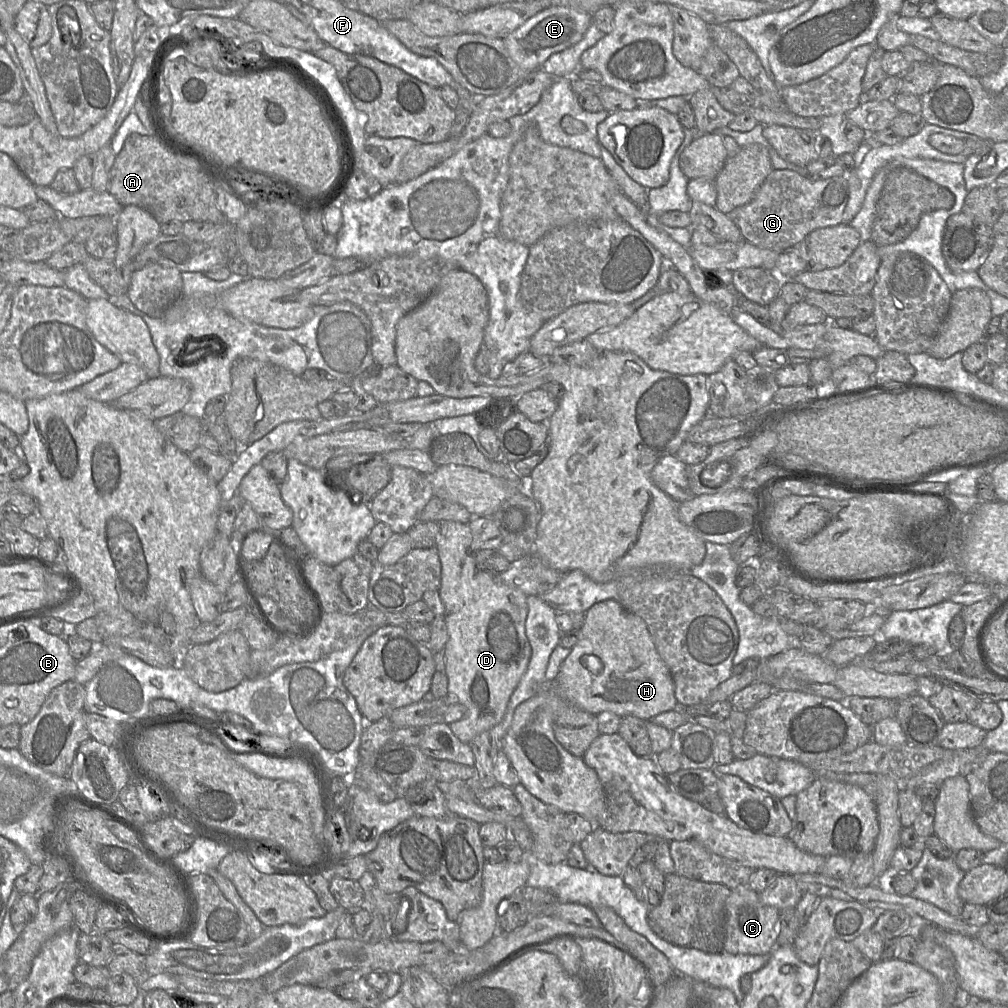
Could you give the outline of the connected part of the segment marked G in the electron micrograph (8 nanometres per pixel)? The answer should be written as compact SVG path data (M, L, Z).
M773 169L751 201L726 215L739 228L746 242L762 249L783 252L816 229L841 224L848 199L849 186L844 175L810 180L792 170Z

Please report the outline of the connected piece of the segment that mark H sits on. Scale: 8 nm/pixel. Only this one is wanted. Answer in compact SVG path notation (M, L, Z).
M616 600L601 601L585 612L578 641L562 663L555 681L564 700L594 715L613 712L621 718L634 716L648 721L679 708L671 671L658 653L647 624Z

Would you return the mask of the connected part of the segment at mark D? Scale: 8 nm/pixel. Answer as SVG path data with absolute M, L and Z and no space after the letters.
M443 521L439 525L436 548L441 562L439 594L445 606L448 631L444 647L448 693L452 703L461 703L466 707L464 717L449 724L449 728L462 743L469 744L477 735L489 731L502 720L510 697L528 667L531 647L525 634L527 595L498 582L495 575L477 567L474 553L470 550L472 534L468 524Z

